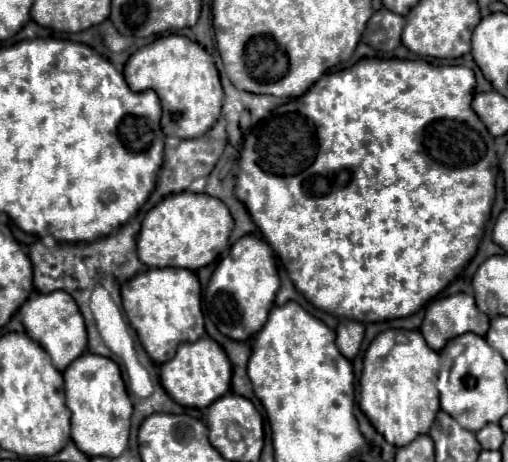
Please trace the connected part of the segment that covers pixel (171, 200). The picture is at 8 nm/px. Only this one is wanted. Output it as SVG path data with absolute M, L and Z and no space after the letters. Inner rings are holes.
M194 192L170 194L144 216L138 234L138 258L152 268L174 266L196 272L226 248L232 228L234 220L222 200Z

